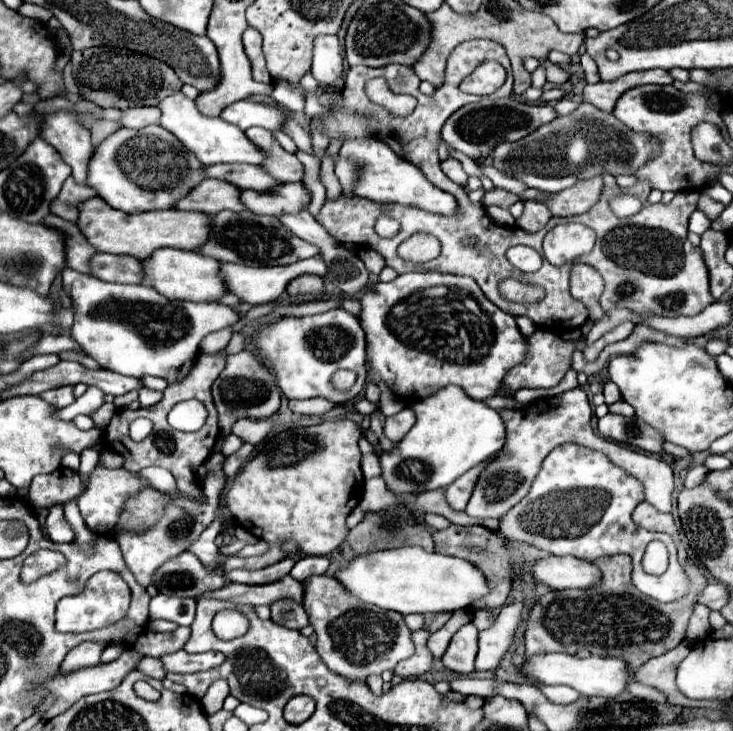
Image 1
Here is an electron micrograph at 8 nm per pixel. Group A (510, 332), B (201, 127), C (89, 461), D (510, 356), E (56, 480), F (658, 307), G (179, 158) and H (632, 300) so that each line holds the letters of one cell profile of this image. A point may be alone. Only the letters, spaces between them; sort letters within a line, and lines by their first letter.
A D
B
C
E
F H
G

